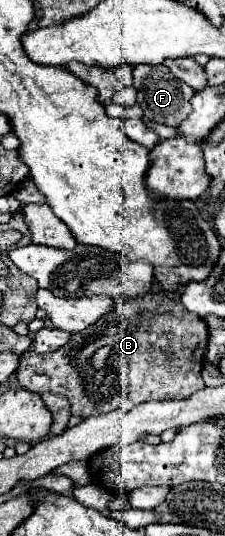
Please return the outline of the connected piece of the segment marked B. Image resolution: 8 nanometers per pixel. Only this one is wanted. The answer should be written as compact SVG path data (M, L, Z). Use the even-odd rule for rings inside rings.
M148 292L140 298L118 300L112 314L98 320L98 324L86 328L82 334L74 334L66 346L52 354L36 354L34 350L24 352L16 374L22 388L36 394L62 394L70 400L74 416L90 418L112 410L130 410L150 400L188 398L196 390L204 388L200 372L206 346L208 326L202 318L188 314L188 310L184 310L184 304L176 298L170 298L168 294Z

